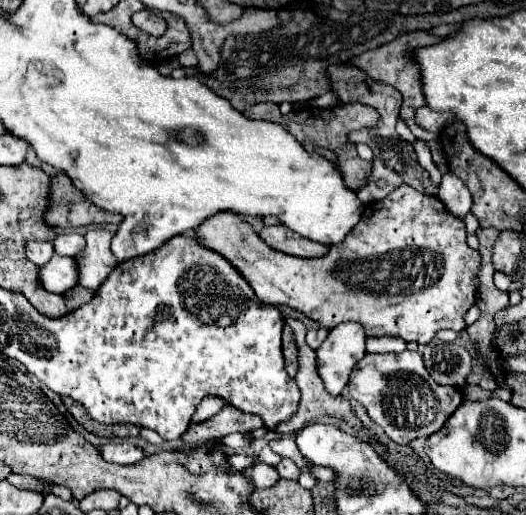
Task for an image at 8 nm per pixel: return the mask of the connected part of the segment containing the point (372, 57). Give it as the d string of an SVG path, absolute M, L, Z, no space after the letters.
M425 31L401 33L401 35L397 35L391 43L381 45L381 47L377 47L377 49L371 49L371 51L365 51L365 53L353 57L353 59L351 59L351 65L367 71L373 79L379 79L379 81L383 81L383 83L387 83L387 85L393 85L395 89L401 91L401 95L403 95L401 119L407 123L407 127L411 129L411 133L413 133L417 139L423 139L423 141L429 145L437 169L441 171L441 175L445 175L445 173L449 171L449 167L447 167L447 159L445 159L445 155L443 155L443 151L441 151L441 147L439 147L439 143L437 143L437 135L421 129L421 127L415 123L415 111L425 105L425 99L423 99L421 87L419 87L419 67L417 67L417 65L413 63L413 59L411 59L411 51L413 51L413 49L425 47L425 45L433 45L433 43L439 43L439 41L441 41L441 37L429 35L429 33L425 33Z

